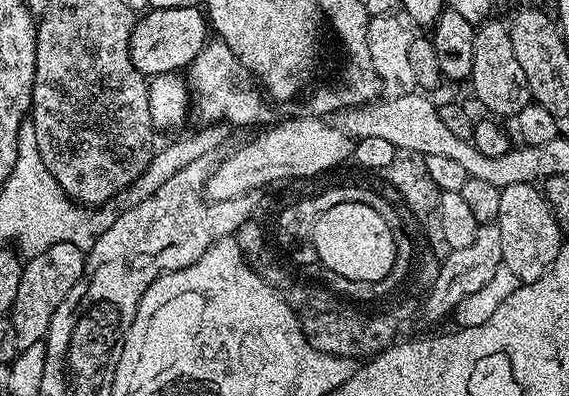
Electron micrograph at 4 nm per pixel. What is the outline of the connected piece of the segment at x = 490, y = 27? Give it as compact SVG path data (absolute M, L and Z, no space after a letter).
M492 17L486 23L478 24L473 37L473 73L469 86L475 90L475 99L484 107L484 112L495 117L513 117L533 102L529 81L525 81L525 69L517 62L513 49L511 29L506 22Z

